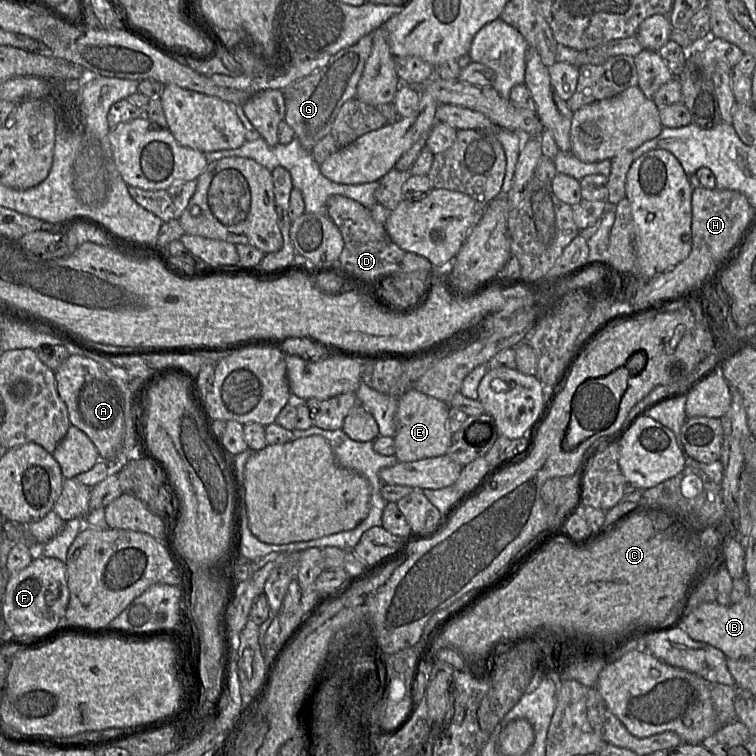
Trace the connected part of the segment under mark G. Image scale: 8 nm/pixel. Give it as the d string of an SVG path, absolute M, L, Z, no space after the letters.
M372 34L365 35L352 46L344 48L333 55L324 67L281 90L285 102L284 121L293 129L295 137L299 140L303 148L311 151L329 133L342 105L349 99L356 98L357 85L371 51Z

